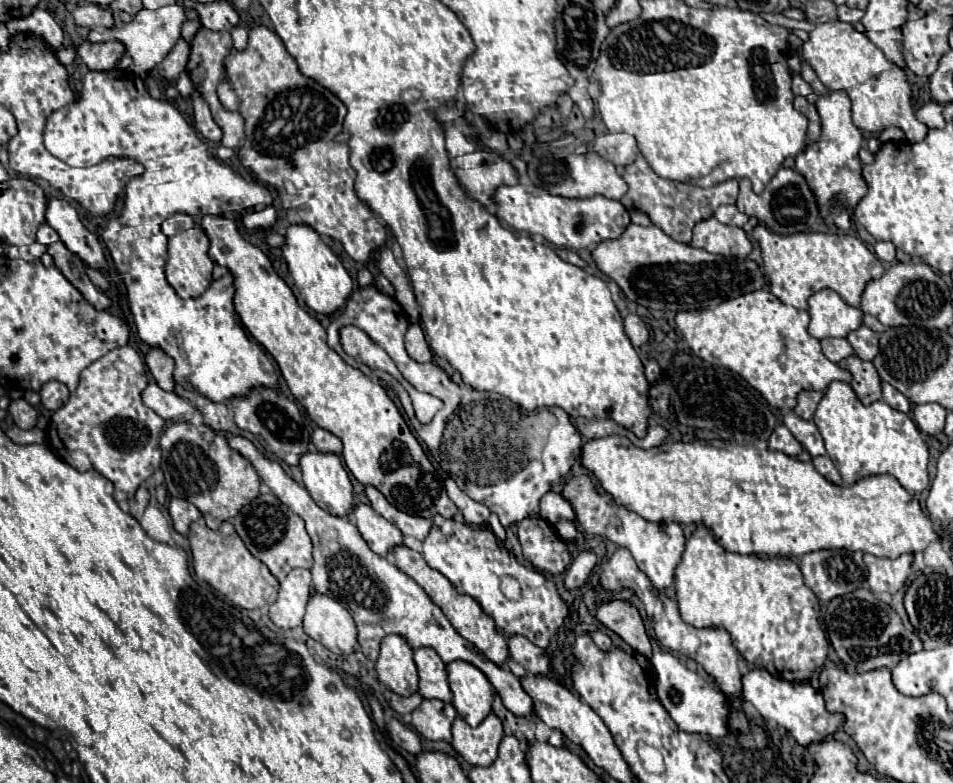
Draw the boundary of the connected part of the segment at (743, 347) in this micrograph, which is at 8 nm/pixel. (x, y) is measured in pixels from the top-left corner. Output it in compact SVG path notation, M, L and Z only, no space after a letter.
M766 288L726 300L726 302L718 304L716 308L678 312L674 320L676 320L676 326L678 326L684 342L688 344L688 348L692 350L694 356L698 356L710 364L730 368L732 372L740 374L752 388L756 388L762 394L762 398L770 406L774 406L778 410L792 410L796 406L796 396L802 390L824 392L832 380L840 380L846 384L852 380L852 374L848 370L842 370L838 364L830 362L822 354L820 342L808 334L808 322L810 322L808 312L792 308L792 306L784 306Z

